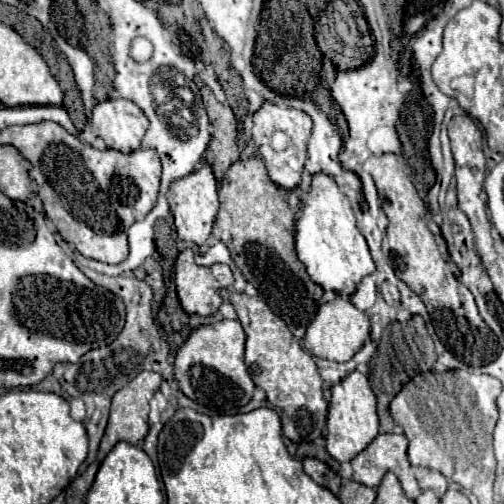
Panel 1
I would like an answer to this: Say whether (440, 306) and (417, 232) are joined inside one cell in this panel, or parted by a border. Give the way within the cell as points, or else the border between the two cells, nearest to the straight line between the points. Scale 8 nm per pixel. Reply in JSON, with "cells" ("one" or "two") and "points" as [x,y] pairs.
{"cells":"one","points":[[431,280],[424,263]]}

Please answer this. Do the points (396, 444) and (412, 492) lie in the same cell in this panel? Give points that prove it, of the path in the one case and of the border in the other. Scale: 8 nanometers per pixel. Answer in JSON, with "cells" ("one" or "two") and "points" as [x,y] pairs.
{"cells":"one","points":[[403,466]]}

